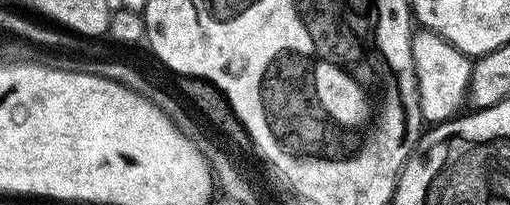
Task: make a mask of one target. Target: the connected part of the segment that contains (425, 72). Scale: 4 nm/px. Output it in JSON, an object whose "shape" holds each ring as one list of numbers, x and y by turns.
{"shape":[[424,28,418,29,411,44,413,67,417,73,416,93,421,93,421,110,425,114,434,114,434,119,448,120,462,113,465,93,470,93,473,80,474,63,470,55,456,50,447,40]]}

